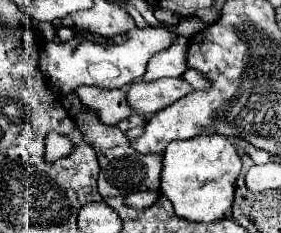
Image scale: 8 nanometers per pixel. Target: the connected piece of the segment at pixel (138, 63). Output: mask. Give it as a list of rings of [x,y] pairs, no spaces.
[[[135,28],[117,40],[105,38],[81,38],[71,52],[71,40],[65,44],[45,44],[39,58],[39,70],[47,84],[61,94],[75,92],[79,86],[103,86],[125,88],[131,80],[139,80],[145,74],[145,66],[153,54],[167,50],[177,40],[177,34],[169,28]]]

